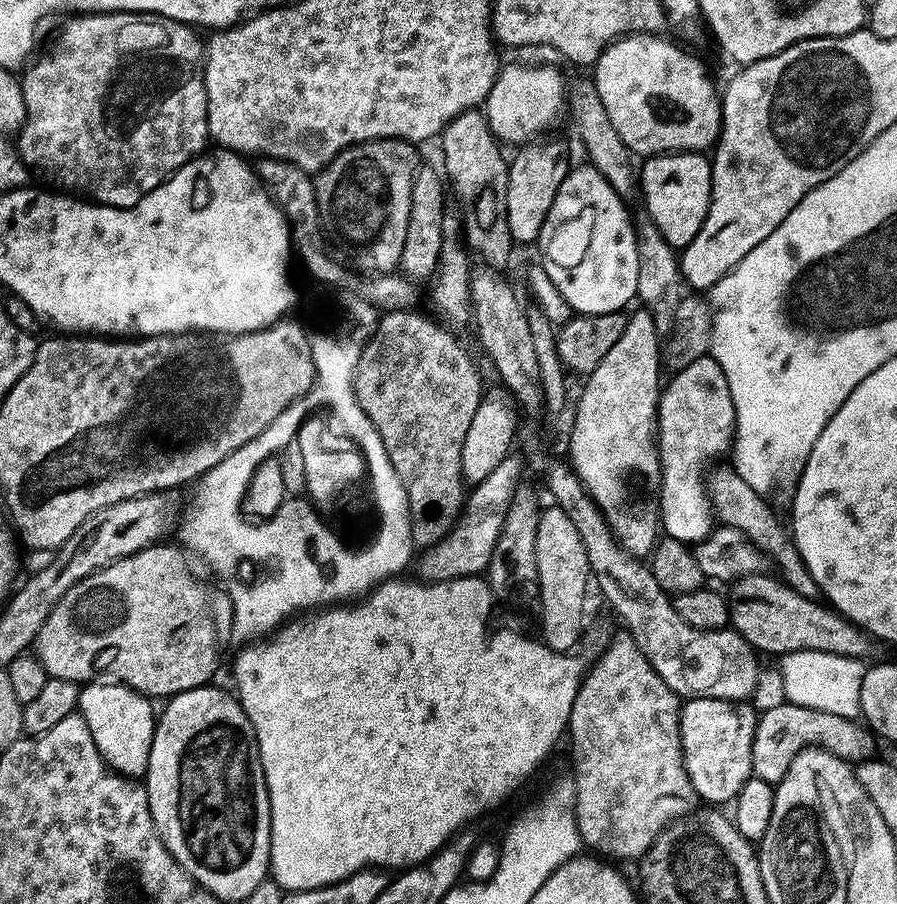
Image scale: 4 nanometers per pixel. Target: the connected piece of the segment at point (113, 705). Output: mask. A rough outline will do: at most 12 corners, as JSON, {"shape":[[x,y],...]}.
{"shape":[[118,682],[79,689],[98,754],[124,778],[148,771],[153,701]]}

